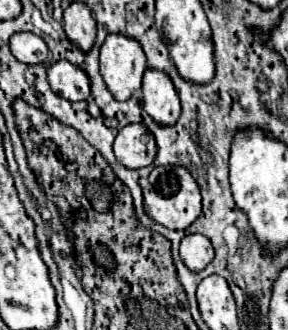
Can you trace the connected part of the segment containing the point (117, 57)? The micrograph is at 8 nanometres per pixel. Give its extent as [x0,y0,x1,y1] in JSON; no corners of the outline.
[100,34,146,102]

